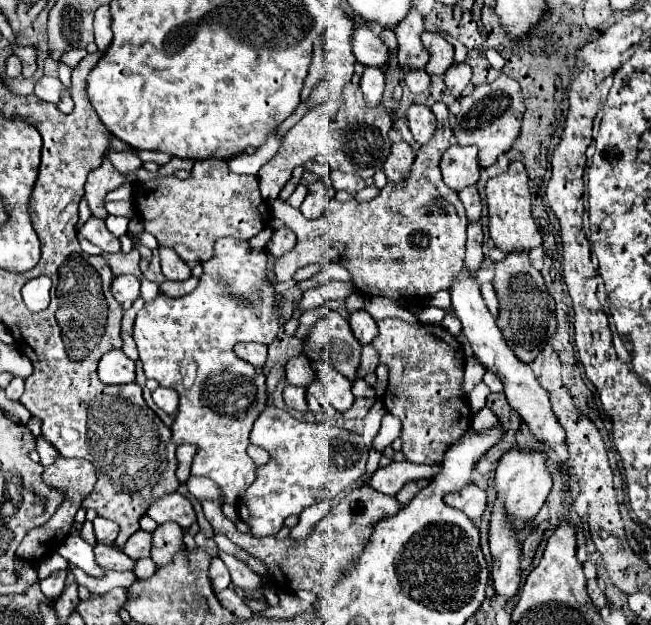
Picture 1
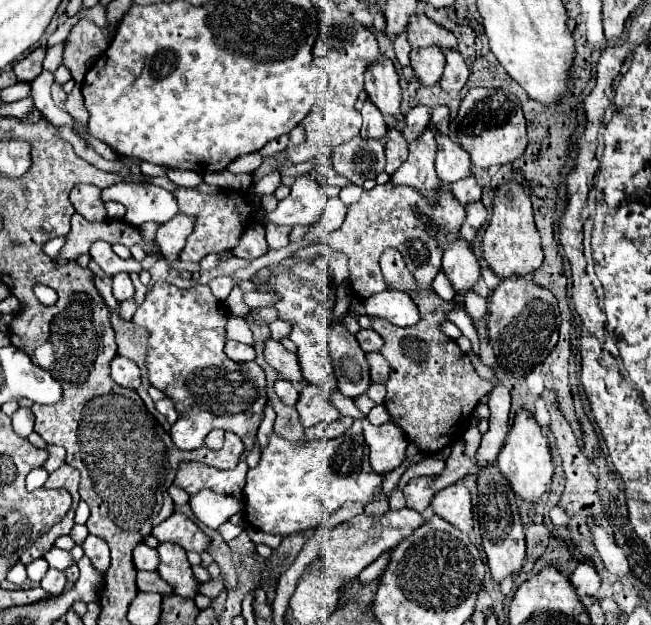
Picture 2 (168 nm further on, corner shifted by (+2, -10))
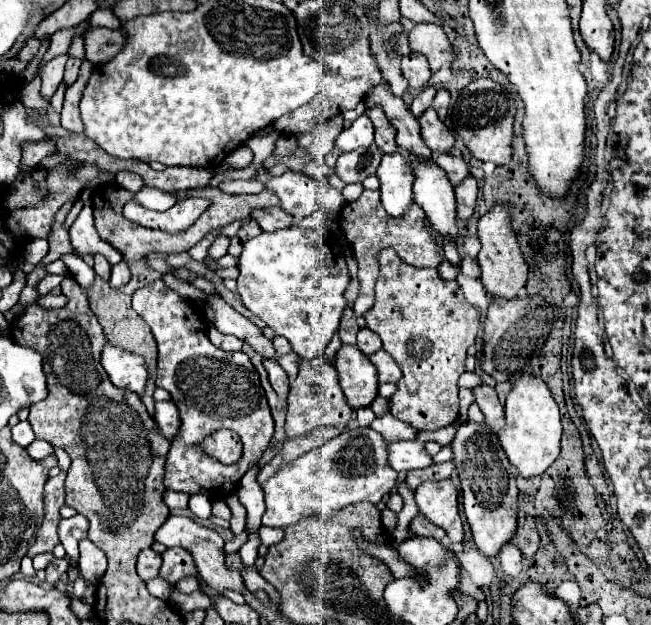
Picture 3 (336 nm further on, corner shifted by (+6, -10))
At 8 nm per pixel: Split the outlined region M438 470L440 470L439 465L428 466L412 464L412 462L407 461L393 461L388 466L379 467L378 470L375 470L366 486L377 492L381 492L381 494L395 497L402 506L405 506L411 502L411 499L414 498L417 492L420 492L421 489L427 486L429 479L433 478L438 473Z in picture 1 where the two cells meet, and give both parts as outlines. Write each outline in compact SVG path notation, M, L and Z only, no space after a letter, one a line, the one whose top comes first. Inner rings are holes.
M393 461L388 466L375 470L366 486L381 494L394 497L408 482L433 478L438 470L440 470L439 465L428 466L407 461Z
M421 479L421 480L414 480L411 482L408 482L397 492L397 495L394 496L396 500L398 500L399 503L401 503L402 506L405 506L406 504L409 504L411 502L411 499L414 498L415 494L417 492L420 492L421 489L425 488L429 482L429 479Z

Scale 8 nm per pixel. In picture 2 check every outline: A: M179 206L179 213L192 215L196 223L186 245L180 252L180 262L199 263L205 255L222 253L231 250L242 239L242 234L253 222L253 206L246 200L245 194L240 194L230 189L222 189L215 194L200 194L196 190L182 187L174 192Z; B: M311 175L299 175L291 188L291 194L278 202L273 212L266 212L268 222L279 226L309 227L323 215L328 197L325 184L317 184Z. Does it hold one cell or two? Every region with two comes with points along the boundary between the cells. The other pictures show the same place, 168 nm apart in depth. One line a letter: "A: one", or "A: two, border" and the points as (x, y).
A: one
B: one

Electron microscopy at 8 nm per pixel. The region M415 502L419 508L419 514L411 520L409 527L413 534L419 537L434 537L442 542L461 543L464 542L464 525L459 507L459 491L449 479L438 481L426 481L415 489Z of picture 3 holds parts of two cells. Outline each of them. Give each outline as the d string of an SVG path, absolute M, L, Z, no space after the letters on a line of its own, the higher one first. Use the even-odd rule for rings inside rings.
M449 479L426 481L415 489L415 502L419 514L447 534L447 542L464 542L464 525L459 507L459 491Z
M417 514L413 520L409 523L409 527L413 534L419 537L434 537L434 539L445 542L447 540L447 534L439 526L435 526L425 518L423 514Z

